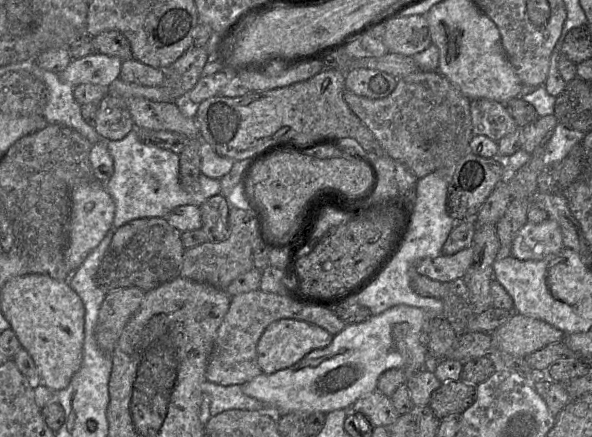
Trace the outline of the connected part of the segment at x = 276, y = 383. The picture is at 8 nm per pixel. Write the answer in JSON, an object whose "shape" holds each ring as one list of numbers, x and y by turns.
{"shape":[[409,305,393,306,361,323,346,325,334,335,327,347,311,351,289,368,273,374,261,373,243,384,242,390,277,415,327,414,339,409,350,411,357,399,376,390,378,378,385,371,431,367,427,347,423,343,424,325,430,315,438,314]]}

